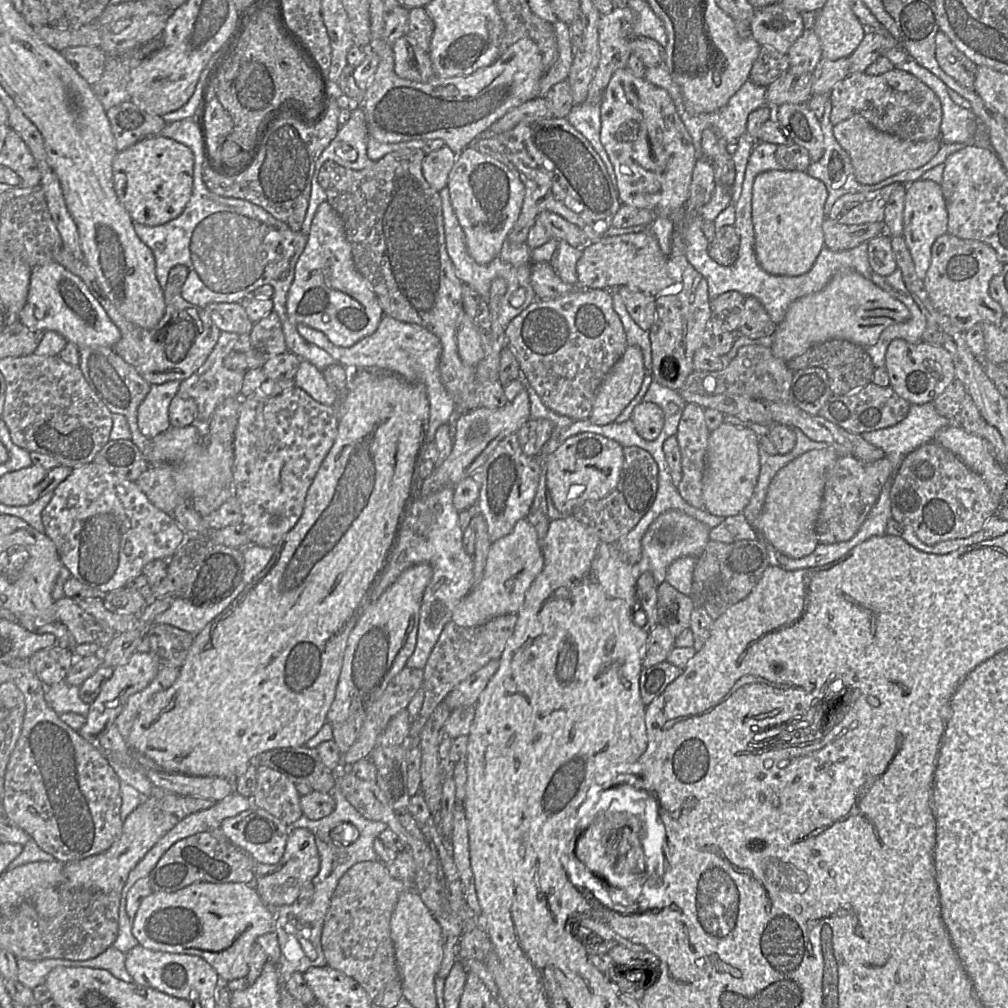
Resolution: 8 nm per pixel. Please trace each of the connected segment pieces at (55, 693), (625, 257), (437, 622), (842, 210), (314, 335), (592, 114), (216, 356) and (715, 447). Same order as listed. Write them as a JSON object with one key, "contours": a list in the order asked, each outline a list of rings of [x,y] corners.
{"contours":[[[[62,680],[46,687],[45,700],[58,714],[74,712],[86,716],[90,704],[80,698],[78,691],[77,686],[69,684],[67,680]]],[[[646,230],[588,242],[582,248],[576,272],[577,284],[585,290],[630,287],[657,297],[676,294],[682,289],[682,272],[679,266],[662,252],[655,235]]],[[[445,487],[426,496],[418,496],[412,504],[412,508],[406,513],[401,522],[397,534],[395,548],[393,549],[382,575],[370,591],[370,603],[385,592],[404,572],[411,566],[427,563],[433,569],[433,576],[426,587],[420,607],[420,620],[417,634],[416,647],[413,654],[406,662],[408,668],[423,669],[426,662],[439,639],[445,625],[452,621],[452,614],[459,602],[473,589],[474,561],[467,553],[463,544],[463,529],[459,524],[459,511],[453,505],[454,487]]],[[[899,183],[898,186],[886,186],[886,187],[882,187],[880,189],[874,190],[874,191],[868,191],[868,192],[856,192],[856,193],[848,193],[845,194],[843,196],[841,196],[840,198],[838,198],[835,203],[830,207],[830,209],[828,210],[826,216],[828,219],[839,223],[839,224],[844,224],[844,225],[856,225],[856,224],[866,224],[866,223],[873,223],[873,222],[882,222],[884,219],[884,210],[885,210],[885,206],[887,204],[887,202],[889,201],[891,195],[893,194],[894,190],[896,188],[898,188],[899,186],[907,186],[908,183]]],[[[383,316],[376,331],[361,339],[353,346],[334,345],[322,332],[303,324],[295,324],[298,333],[309,343],[328,352],[338,364],[351,369],[383,369],[400,375],[409,382],[425,387],[430,409],[427,442],[433,442],[437,428],[459,416],[455,414],[456,404],[446,390],[440,375],[439,363],[442,346],[437,336],[424,327],[401,322],[389,316]]],[[[585,101],[582,104],[574,105],[566,119],[591,143],[606,165],[611,179],[615,180],[613,166],[600,141],[601,118],[599,104],[594,105]]],[[[222,332],[204,364],[189,378],[180,382],[177,395],[183,399],[191,399],[197,405],[197,418],[194,425],[205,424],[226,399],[239,396],[246,372],[227,368],[225,360],[232,353],[248,352],[252,349],[248,334]]],[[[723,423],[710,432],[702,486],[706,511],[723,518],[743,512],[752,498],[760,472],[758,440],[759,436],[746,425]]]]}

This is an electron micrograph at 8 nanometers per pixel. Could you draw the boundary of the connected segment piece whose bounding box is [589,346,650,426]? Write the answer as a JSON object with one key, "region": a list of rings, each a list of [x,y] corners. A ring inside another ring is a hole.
{"region":[[[628,346],[596,392],[589,417],[591,423],[599,426],[614,423],[637,396],[647,378],[650,375],[642,350]]]}

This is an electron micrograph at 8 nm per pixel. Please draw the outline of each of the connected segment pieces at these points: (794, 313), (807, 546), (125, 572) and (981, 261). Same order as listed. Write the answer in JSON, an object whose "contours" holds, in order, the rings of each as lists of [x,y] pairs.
{"contours":[[[[846,269],[837,273],[819,292],[798,298],[790,304],[785,317],[776,326],[771,349],[776,357],[788,361],[803,354],[810,347],[827,340],[847,340],[868,347],[877,342],[883,330],[905,322],[909,317],[910,311],[901,301],[855,270]]],[[[830,447],[809,450],[777,472],[769,485],[762,512],[752,525],[768,545],[791,558],[803,558],[816,549],[819,544],[816,522],[822,505],[825,480],[837,457]]],[[[92,462],[73,468],[42,512],[44,533],[55,543],[69,576],[98,591],[126,587],[152,560],[168,560],[189,537],[148,500],[135,482]]],[[[949,233],[936,239],[931,249],[931,262],[923,284],[933,308],[937,311],[937,323],[942,332],[955,336],[964,334],[976,325],[994,324],[1005,316],[1003,309],[989,294],[989,284],[1003,268],[995,250],[983,242],[960,239]]]]}

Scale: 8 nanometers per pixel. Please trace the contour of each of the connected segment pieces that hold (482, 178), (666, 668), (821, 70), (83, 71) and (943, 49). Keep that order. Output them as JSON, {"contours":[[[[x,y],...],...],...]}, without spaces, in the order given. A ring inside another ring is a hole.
{"contours":[[[[472,145],[457,155],[446,188],[464,231],[469,255],[479,264],[489,264],[499,257],[510,231],[519,218],[525,196],[523,182],[505,164],[482,154]]],[[[667,661],[643,668],[639,685],[640,695],[645,706],[659,696],[681,673],[682,668]]],[[[849,57],[838,60],[820,60],[813,77],[813,94],[829,94],[833,87],[850,74]]],[[[87,46],[66,48],[61,55],[91,86],[100,80],[108,58],[98,47]]],[[[941,31],[936,35],[936,59],[941,69],[967,89],[974,90],[978,66]]]]}

